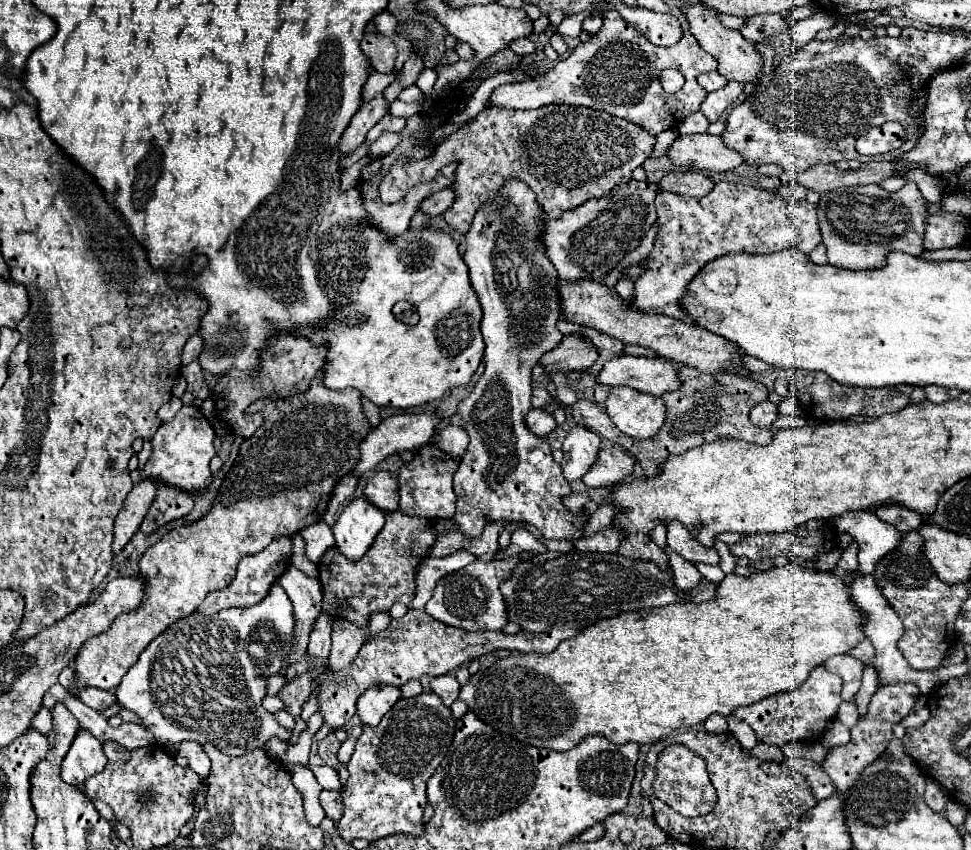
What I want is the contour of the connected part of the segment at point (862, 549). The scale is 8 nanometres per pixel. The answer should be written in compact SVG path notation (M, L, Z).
M847 511L845 515L835 517L831 523L839 533L847 533L857 541L857 573L873 573L877 561L897 547L897 535L901 535L893 525L877 519L873 511Z

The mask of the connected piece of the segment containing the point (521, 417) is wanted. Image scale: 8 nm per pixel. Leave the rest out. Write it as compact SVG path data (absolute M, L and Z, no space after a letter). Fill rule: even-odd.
M505 179L505 183L501 185L497 197L489 199L487 203L483 203L483 205L477 209L477 213L475 213L475 217L473 217L473 223L471 223L471 229L465 233L467 249L465 249L465 253L463 253L463 259L465 259L465 263L467 263L467 267L469 267L469 281L471 281L471 287L475 289L475 293L477 293L477 297L479 297L479 303L481 303L481 307L483 307L481 331L483 331L483 339L485 339L485 357L483 357L483 361L485 361L485 371L483 371L483 375L479 377L479 381L477 381L475 389L471 391L471 395L469 395L469 397L459 405L459 409L457 409L457 413L459 413L459 415L463 417L463 421L465 421L465 429L467 429L467 435L471 437L471 443L469 443L469 447L467 447L467 453L461 457L461 463L459 463L457 473L453 475L453 491L455 491L455 495L457 495L457 511L455 511L455 515L453 515L449 521L437 521L437 523L435 523L437 533L459 531L459 533L469 535L469 537L479 537L479 535L483 533L483 529L485 529L487 523L495 523L495 521L509 521L509 523L511 523L511 521L517 521L517 523L523 523L523 521L525 521L525 523L535 525L535 527L541 531L541 535L543 535L545 539L581 539L581 537L583 537L583 529L585 529L585 525L587 525L589 515L585 513L585 509L581 509L581 511L569 511L569 509L563 505L563 499L571 495L571 485L569 485L567 479L561 475L561 465L553 461L549 443L547 443L545 439L533 435L533 433L525 427L525 415L531 411L531 391L533 391L533 387L531 387L531 369L539 363L539 359L541 359L547 351L555 349L555 347L559 345L559 341L563 339L561 331L557 329L557 321L563 319L561 297L559 297L559 273L557 273L557 269L553 267L553 263L551 263L551 259L547 257L547 251L545 251L545 247L543 247L543 243L541 243L543 225L545 225L545 213L543 213L541 205L537 203L533 189L531 189L529 185L525 185L523 181L519 181L519 179Z

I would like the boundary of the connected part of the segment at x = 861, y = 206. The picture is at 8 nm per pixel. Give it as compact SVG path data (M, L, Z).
M907 181L895 193L883 191L879 185L841 187L823 193L817 215L829 263L841 269L879 269L891 251L921 257L925 219L929 215L925 209L927 201L913 181Z

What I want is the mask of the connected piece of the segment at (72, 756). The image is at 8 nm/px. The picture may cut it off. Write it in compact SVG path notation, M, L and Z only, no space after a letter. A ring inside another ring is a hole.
M81 729L77 733L67 757L63 759L61 779L65 779L67 785L79 787L91 775L103 771L105 763L107 763L107 759L105 759L105 753L101 751L101 743L93 735L89 735L89 731Z

